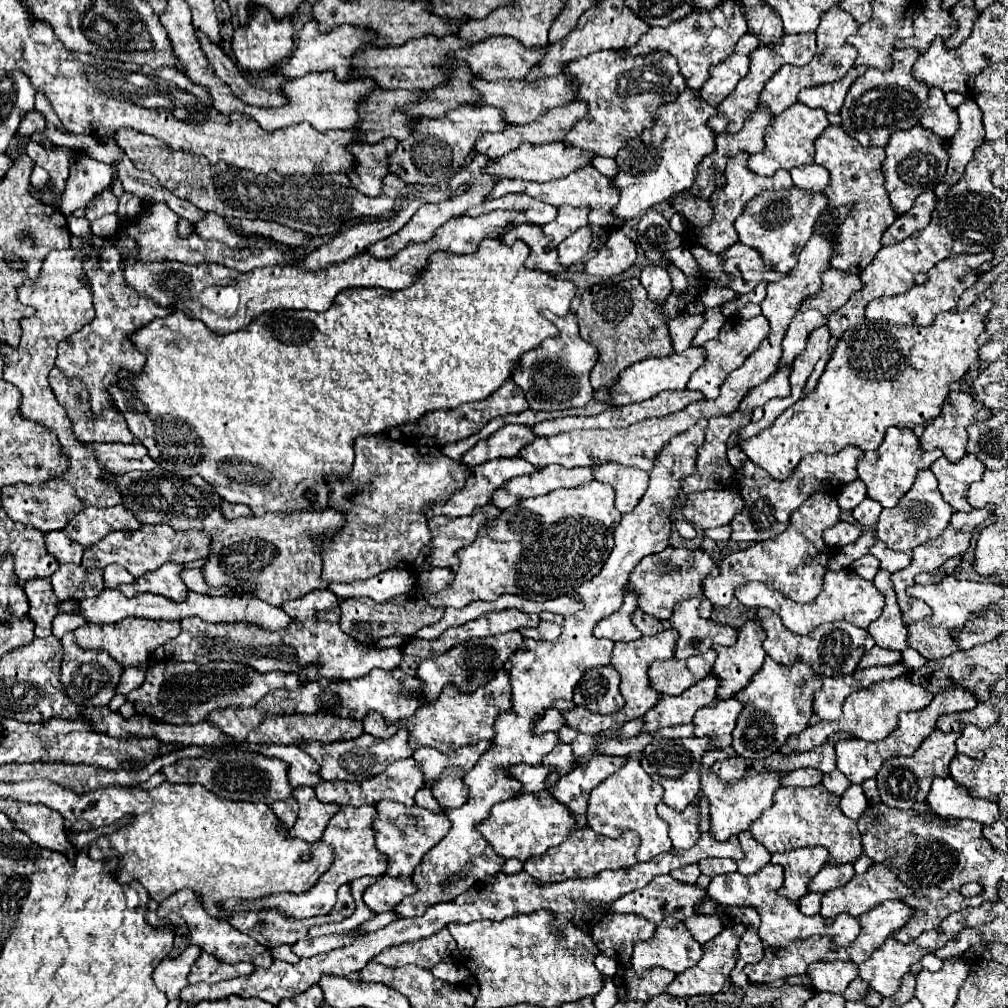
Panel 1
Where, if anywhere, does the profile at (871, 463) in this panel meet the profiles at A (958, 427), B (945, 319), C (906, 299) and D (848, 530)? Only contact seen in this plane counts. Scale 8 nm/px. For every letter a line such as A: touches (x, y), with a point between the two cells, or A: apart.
A: touches (929, 449)
B: touches (884, 436)
C: apart
D: apart

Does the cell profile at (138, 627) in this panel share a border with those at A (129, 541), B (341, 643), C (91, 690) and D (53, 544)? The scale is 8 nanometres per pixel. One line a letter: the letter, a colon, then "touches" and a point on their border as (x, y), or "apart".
A: apart
B: touches (173, 637)
C: touches (97, 648)
D: apart

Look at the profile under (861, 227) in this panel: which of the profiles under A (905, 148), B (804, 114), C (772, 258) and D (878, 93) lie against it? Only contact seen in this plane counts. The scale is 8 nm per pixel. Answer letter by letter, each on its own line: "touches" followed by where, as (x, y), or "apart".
A: touches (884, 186)
B: touches (815, 143)
C: touches (826, 206)
D: touches (858, 141)

